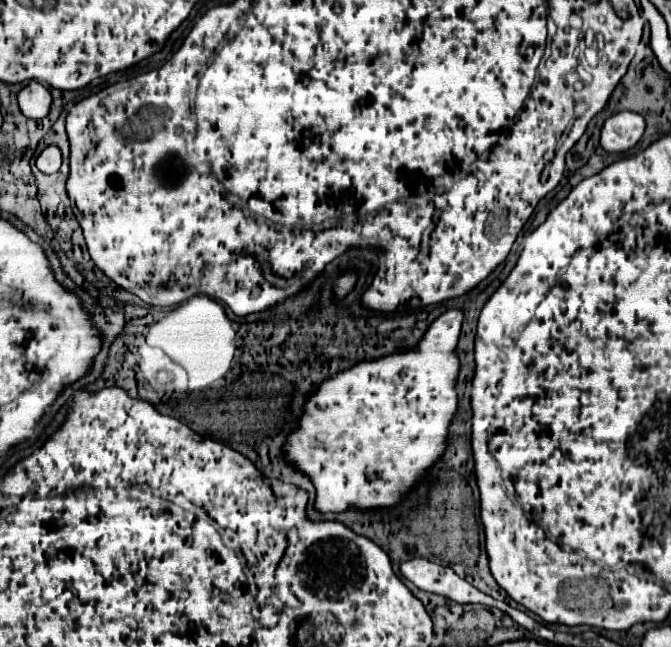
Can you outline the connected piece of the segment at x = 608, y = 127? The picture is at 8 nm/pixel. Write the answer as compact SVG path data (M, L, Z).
M621 111L609 117L601 129L601 147L609 153L621 153L637 145L643 137L645 119L633 111Z

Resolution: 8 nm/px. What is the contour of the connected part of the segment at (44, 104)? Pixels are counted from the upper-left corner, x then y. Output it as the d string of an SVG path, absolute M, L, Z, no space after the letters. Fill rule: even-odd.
M29 81L19 93L19 107L23 111L25 117L29 119L43 119L49 115L49 107L51 107L51 93L45 85L37 83L37 81Z

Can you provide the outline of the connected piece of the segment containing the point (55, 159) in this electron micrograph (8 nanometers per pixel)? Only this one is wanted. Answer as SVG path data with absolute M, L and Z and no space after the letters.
M55 145L45 147L39 157L35 159L35 165L41 173L57 173L61 167L61 151Z

